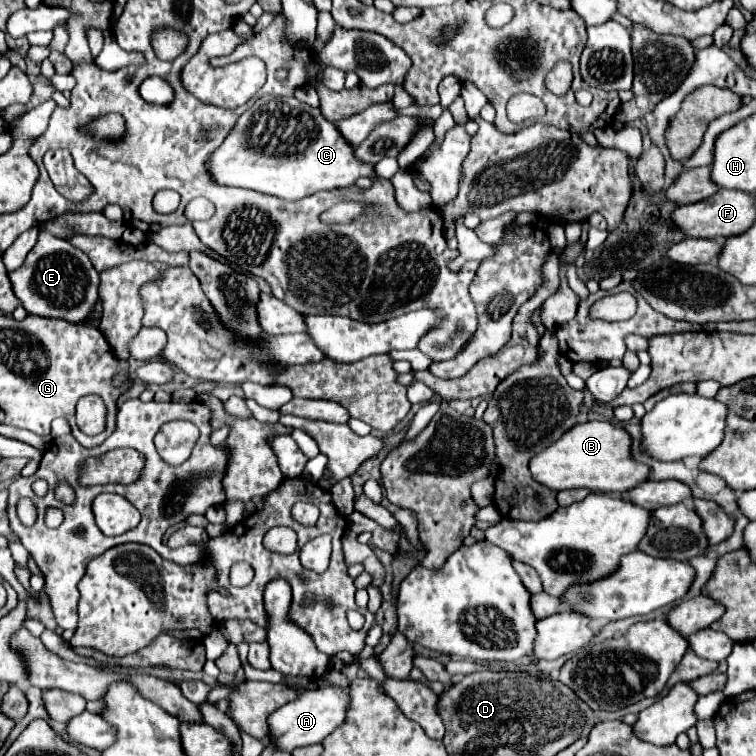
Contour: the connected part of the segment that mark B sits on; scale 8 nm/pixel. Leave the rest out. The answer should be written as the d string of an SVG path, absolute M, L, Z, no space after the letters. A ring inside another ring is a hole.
M586 421L566 431L558 443L530 461L532 477L550 489L588 487L602 493L624 493L648 479L650 467L632 459L632 437L622 425L608 421Z

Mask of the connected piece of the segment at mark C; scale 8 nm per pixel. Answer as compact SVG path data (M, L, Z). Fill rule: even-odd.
M276 95L260 97L242 113L234 131L212 153L210 171L220 185L254 189L288 201L298 201L324 189L350 187L358 177L376 177L374 165L356 157L354 147L318 107Z

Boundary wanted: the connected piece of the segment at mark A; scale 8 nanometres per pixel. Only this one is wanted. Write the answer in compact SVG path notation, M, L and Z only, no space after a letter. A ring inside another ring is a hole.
M318 687L314 691L302 693L298 699L286 703L270 715L270 741L280 749L294 749L302 745L312 745L324 741L336 727L346 719L350 707L350 687Z

